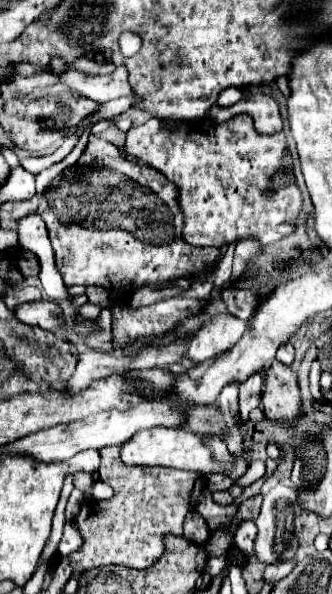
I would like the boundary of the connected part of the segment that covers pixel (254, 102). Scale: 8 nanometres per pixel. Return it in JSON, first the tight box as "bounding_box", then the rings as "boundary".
{"bounding_box":[208,93,282,135],"boundary":[[[250,93],[248,97],[240,99],[238,103],[234,103],[232,107],[226,107],[226,109],[214,105],[208,115],[214,121],[228,121],[230,117],[234,117],[238,113],[250,115],[254,119],[254,129],[262,135],[274,135],[274,133],[282,131],[282,119],[280,119],[278,105],[270,95],[264,95],[264,93]]]}

